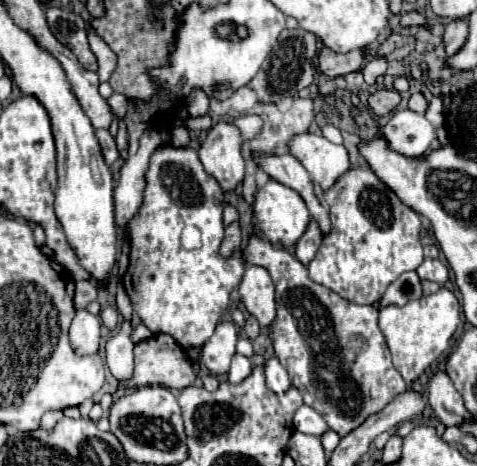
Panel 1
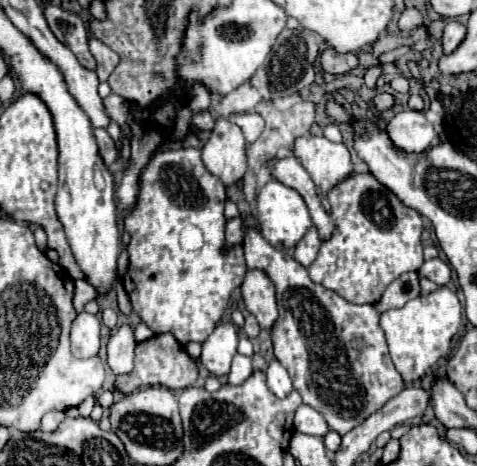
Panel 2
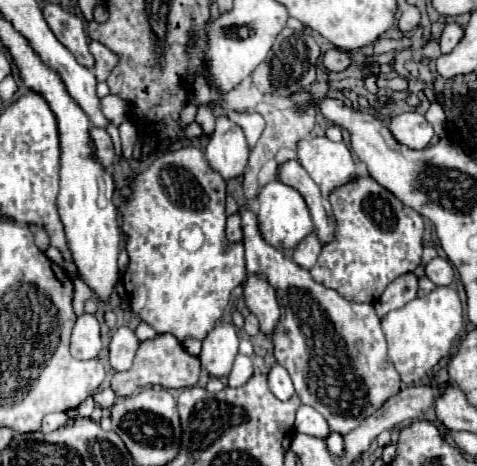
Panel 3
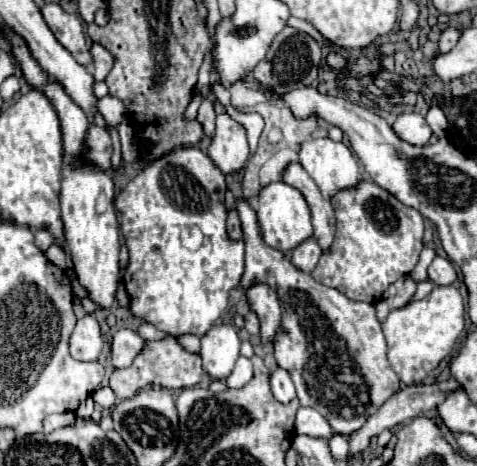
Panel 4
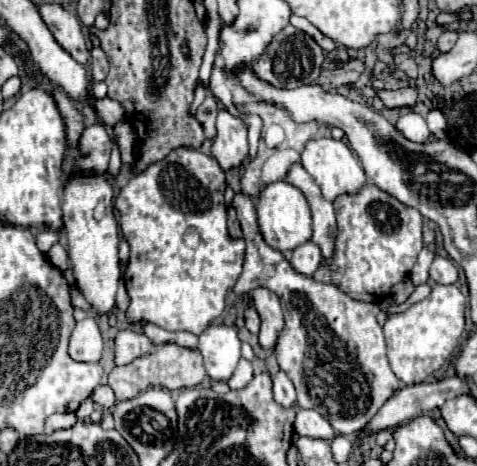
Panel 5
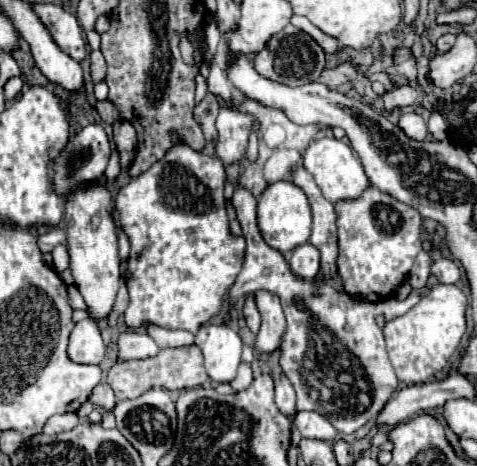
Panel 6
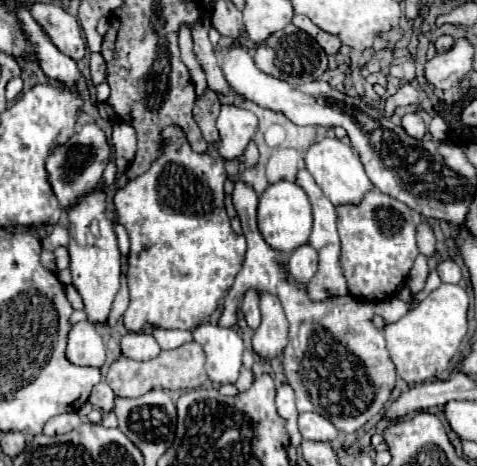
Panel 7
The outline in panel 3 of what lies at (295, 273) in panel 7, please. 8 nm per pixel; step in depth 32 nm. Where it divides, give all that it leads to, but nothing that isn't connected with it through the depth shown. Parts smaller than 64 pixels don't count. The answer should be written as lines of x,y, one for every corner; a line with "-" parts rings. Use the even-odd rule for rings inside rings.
312,232
310,236
306,236
306,238
294,248
294,256
292,256
292,258
294,258
294,262
296,262
300,268
310,270
310,268
316,264
320,250
322,250
322,246
320,246
320,242
316,240
316,234

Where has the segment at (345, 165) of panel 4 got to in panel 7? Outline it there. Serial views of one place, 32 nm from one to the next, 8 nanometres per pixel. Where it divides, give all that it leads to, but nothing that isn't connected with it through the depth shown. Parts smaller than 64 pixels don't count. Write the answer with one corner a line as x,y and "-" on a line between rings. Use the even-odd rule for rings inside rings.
324,138
316,144
312,144
310,150
306,152
306,168
334,206
360,204
364,194
374,188
374,184
370,182
370,178
364,172
360,156
338,138

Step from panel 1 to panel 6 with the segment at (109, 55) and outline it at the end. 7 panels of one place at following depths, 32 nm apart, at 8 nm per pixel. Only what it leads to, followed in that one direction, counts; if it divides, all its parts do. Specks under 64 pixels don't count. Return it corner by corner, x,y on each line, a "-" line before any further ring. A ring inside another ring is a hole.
96,50
96,52
90,54
90,62
92,62
92,64
90,64
92,80
94,80
94,84
98,84
98,82
102,82
102,80
106,78
106,60
104,60
102,52

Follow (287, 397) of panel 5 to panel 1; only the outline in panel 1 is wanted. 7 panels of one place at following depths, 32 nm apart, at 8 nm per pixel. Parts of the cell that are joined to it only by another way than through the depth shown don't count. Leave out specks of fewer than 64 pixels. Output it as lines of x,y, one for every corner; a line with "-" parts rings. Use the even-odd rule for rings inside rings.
270,358
266,362
266,368
264,370
266,370
266,384
268,384
268,388
272,392
276,392
278,396
284,394
292,386
288,372
282,368
282,364
276,358

